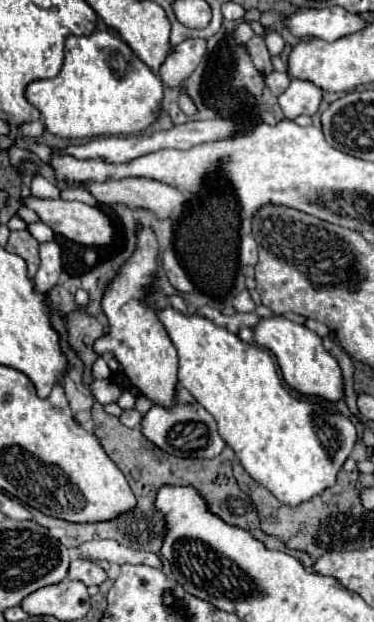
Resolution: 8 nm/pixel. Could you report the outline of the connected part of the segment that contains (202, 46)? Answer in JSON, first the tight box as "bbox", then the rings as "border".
{"bbox":[161,38,207,88],"border":[[[189,38],[181,42],[161,66],[163,84],[169,88],[179,88],[199,66],[199,62],[205,56],[205,50],[207,50],[205,38]]]}

